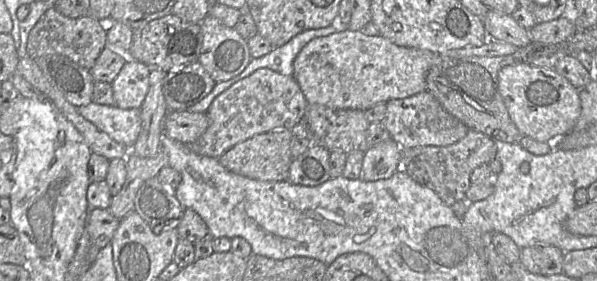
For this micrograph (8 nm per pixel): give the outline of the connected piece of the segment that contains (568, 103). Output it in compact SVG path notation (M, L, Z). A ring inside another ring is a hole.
M530 63L508 65L498 72L498 86L508 115L521 136L539 142L555 142L573 129L580 116L578 90L555 69Z

